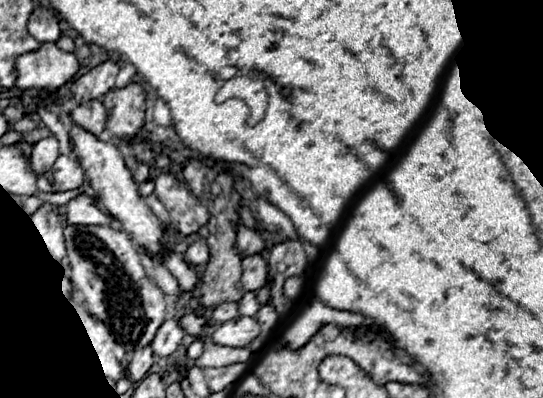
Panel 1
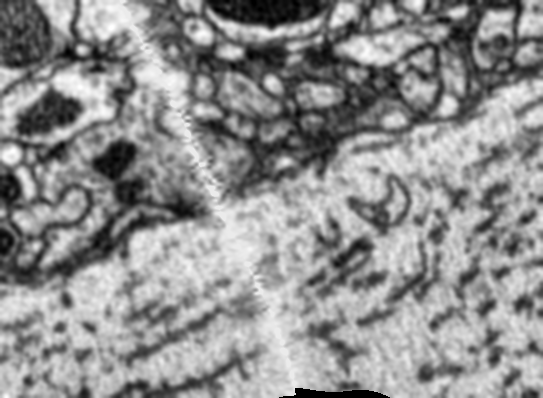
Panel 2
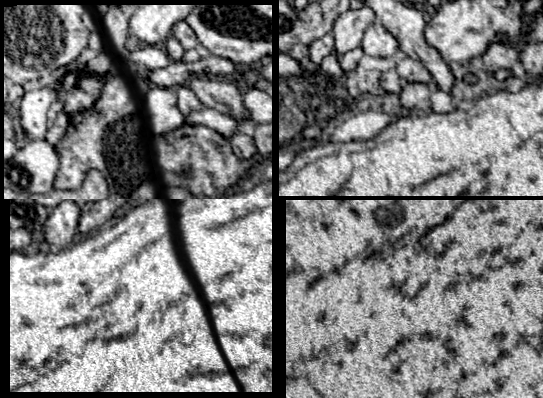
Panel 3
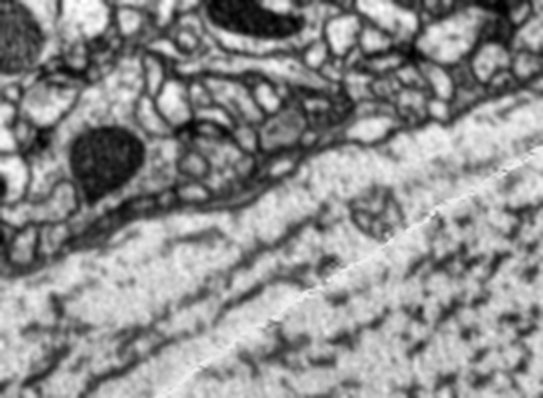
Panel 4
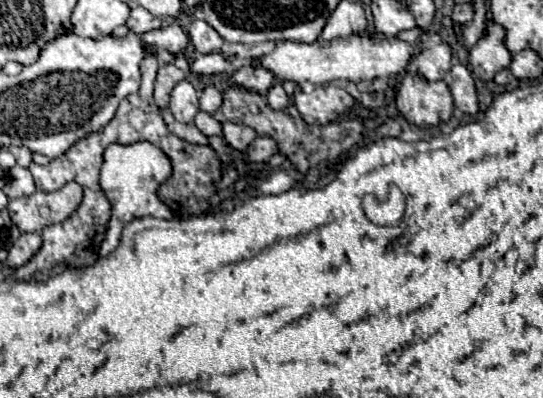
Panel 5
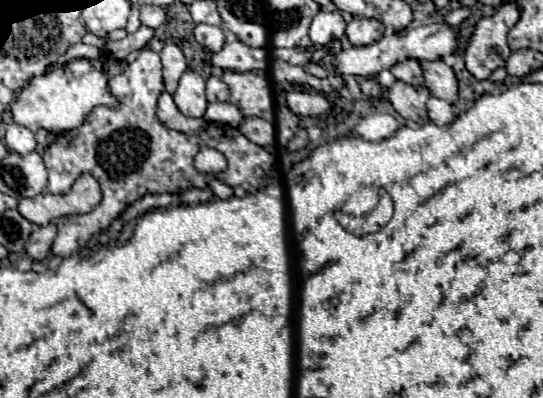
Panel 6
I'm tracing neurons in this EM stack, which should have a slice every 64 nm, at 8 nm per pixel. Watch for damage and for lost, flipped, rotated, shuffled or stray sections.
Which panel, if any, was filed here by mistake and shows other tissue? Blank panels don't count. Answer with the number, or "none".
none

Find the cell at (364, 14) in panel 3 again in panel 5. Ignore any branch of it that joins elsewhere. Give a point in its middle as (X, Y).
(350, 18)

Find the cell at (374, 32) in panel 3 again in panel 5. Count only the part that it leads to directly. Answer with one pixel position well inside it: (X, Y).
(390, 16)

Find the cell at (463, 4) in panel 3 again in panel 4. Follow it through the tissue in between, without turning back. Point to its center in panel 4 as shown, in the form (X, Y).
(452, 37)

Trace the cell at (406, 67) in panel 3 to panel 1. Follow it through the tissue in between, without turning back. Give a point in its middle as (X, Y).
(92, 116)

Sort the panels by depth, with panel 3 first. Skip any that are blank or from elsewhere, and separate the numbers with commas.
3, 4, 6, 2, 1, 5

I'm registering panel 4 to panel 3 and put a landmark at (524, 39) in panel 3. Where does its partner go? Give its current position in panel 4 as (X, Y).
(517, 45)

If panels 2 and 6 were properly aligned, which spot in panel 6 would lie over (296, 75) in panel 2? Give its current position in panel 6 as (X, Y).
(283, 85)

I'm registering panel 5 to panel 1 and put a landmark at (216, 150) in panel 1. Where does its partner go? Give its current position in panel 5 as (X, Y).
(348, 164)

